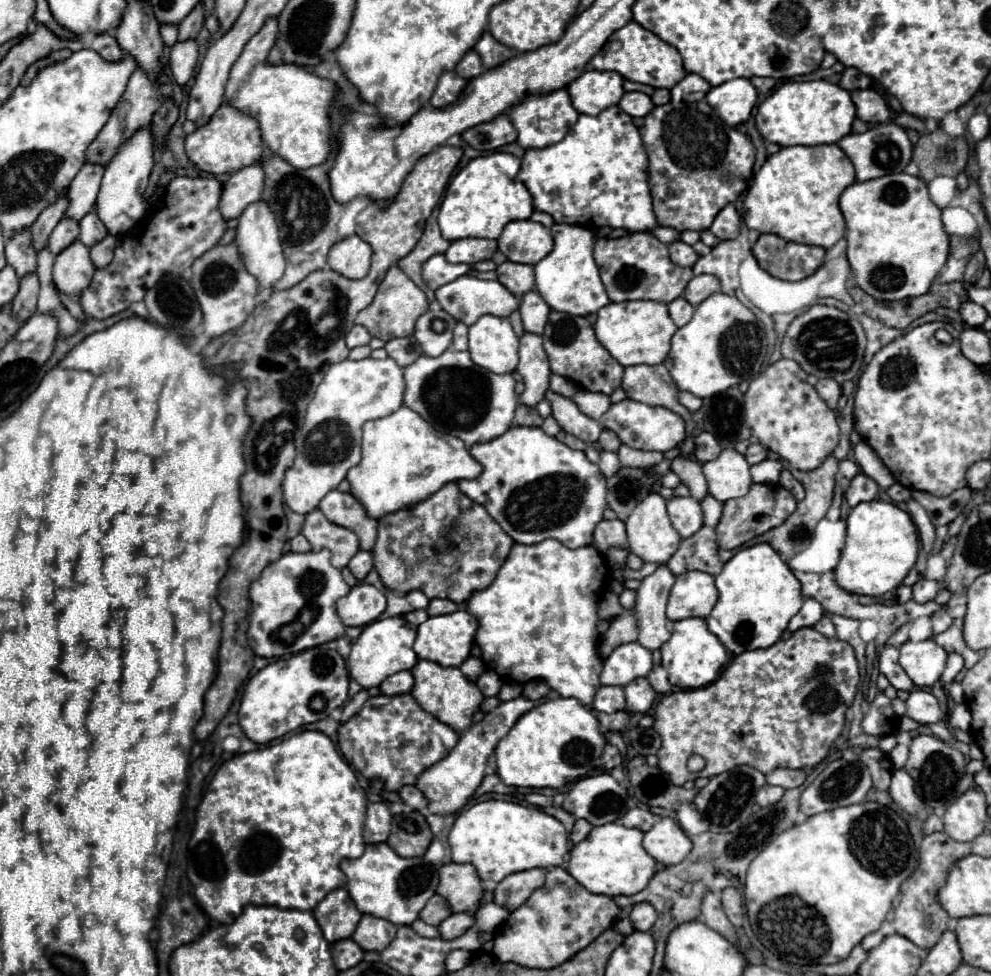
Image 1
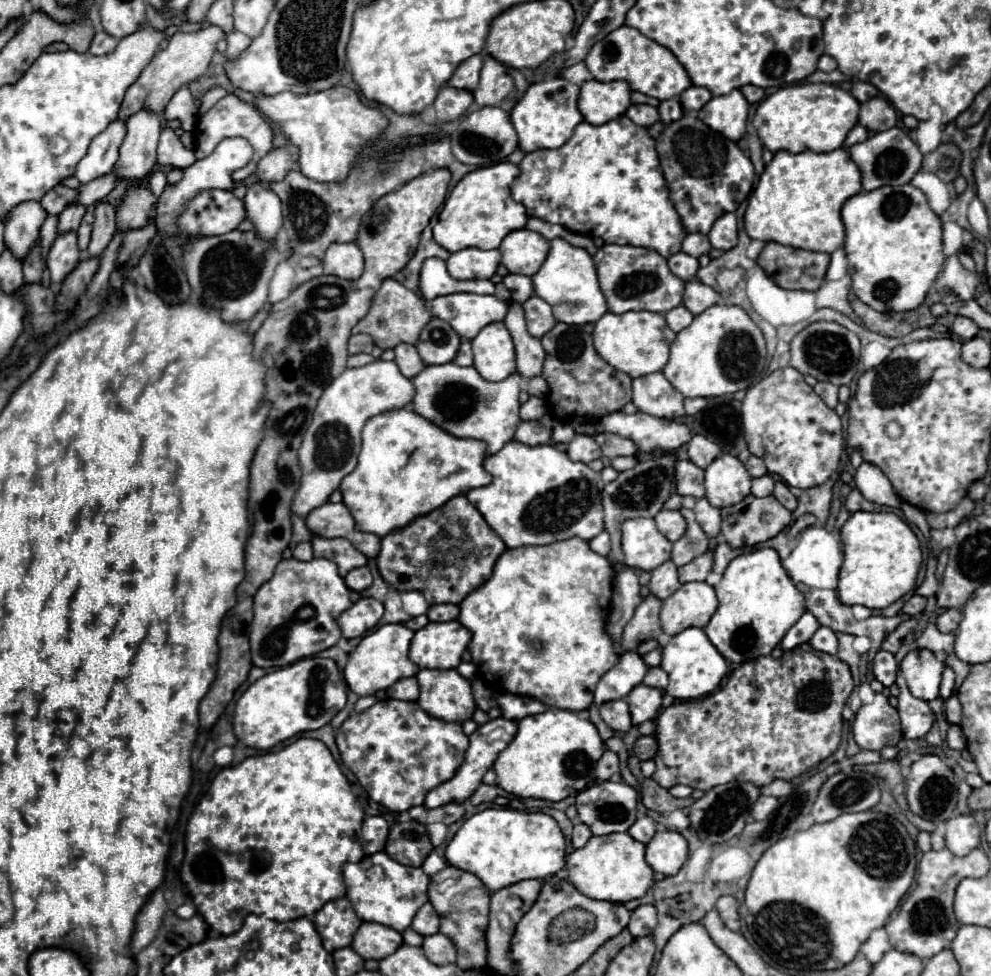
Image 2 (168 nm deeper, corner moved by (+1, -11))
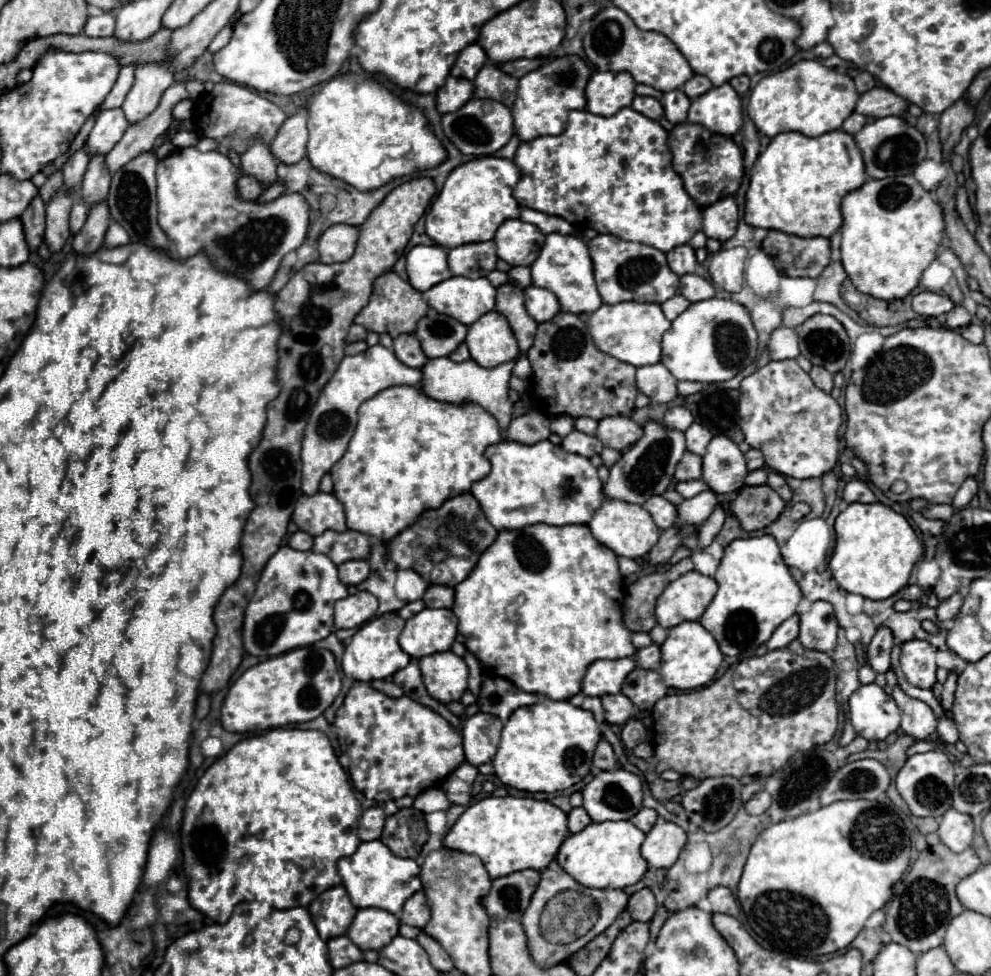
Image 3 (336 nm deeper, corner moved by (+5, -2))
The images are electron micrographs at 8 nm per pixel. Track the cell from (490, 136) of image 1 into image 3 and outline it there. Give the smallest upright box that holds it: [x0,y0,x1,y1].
[442,98,514,156]

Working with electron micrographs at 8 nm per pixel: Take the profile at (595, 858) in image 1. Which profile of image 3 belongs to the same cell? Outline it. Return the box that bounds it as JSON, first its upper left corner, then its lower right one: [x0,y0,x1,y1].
[558,822,648,888]

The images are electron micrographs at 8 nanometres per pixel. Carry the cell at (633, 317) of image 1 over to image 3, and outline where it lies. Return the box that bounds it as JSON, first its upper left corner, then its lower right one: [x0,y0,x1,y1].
[588,302,670,368]

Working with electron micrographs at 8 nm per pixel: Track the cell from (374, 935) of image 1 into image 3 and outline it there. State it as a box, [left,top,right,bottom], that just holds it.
[348,908,400,950]

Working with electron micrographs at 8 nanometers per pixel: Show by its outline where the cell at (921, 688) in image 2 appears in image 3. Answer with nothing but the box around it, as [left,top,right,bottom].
[900,640,936,688]

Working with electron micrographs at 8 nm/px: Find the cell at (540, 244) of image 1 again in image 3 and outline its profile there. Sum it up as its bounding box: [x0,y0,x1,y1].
[496,220,544,266]

